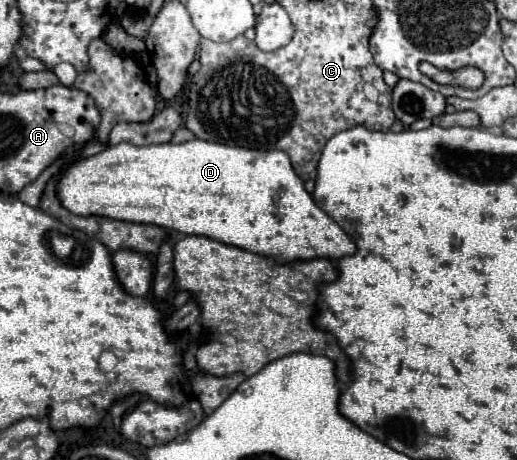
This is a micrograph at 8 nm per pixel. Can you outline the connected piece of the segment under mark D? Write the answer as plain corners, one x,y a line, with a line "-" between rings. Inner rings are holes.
201,139
185,141
181,145
161,143
147,147
119,143
75,163
75,167
63,175
63,183
59,183
59,199
63,199
63,207
75,215
107,215
109,219
175,229
183,235
205,235
239,249
273,257
279,263
315,257
341,259
343,255
355,253
355,243
315,205
283,151
231,147

